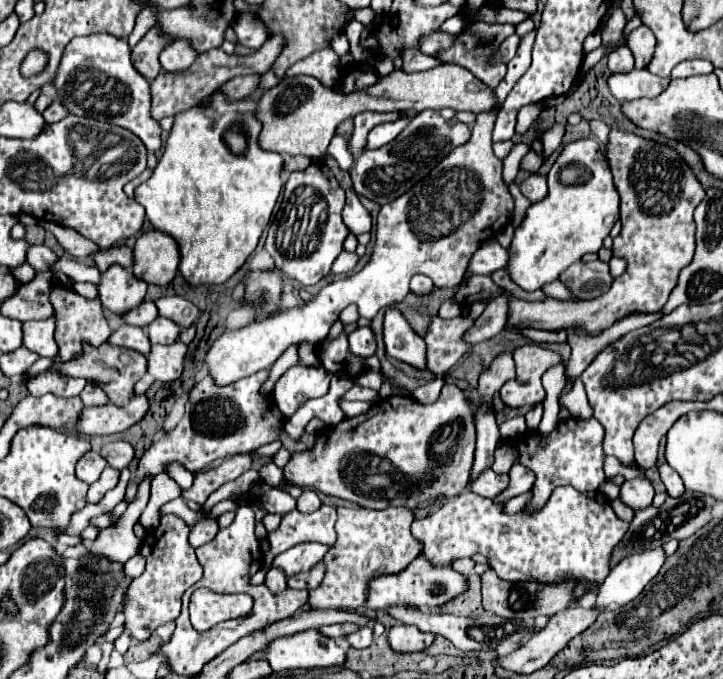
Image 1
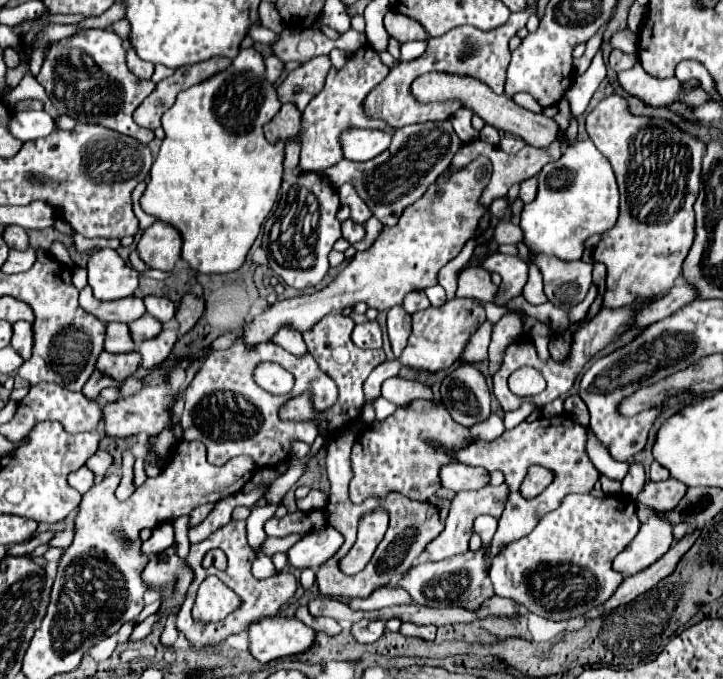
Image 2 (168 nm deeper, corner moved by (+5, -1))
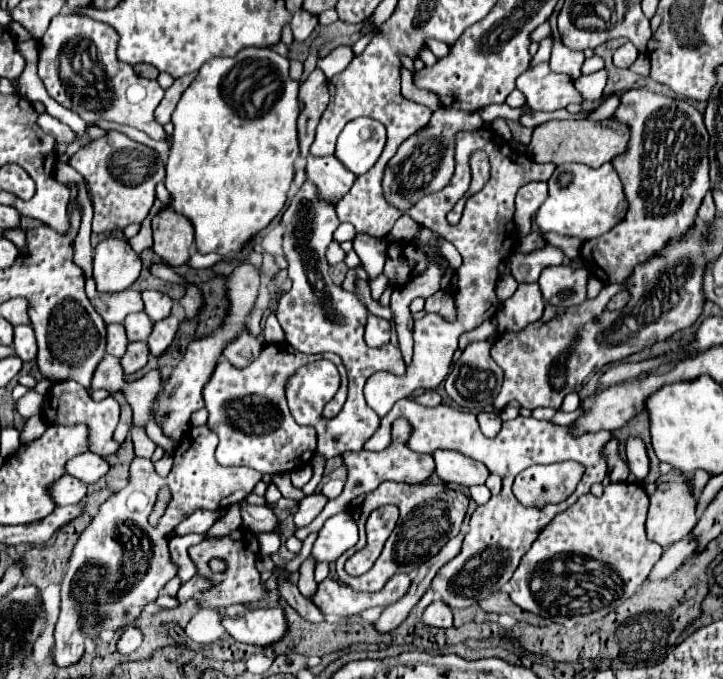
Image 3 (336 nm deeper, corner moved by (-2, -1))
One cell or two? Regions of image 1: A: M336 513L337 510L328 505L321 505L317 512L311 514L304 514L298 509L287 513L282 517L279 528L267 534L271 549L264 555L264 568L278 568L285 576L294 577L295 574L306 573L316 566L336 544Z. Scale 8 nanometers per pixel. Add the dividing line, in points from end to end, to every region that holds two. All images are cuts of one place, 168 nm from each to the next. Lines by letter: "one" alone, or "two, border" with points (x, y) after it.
A: two, border (330, 548), (316, 541), (302, 542), (277, 553), (270, 560), (271, 566)

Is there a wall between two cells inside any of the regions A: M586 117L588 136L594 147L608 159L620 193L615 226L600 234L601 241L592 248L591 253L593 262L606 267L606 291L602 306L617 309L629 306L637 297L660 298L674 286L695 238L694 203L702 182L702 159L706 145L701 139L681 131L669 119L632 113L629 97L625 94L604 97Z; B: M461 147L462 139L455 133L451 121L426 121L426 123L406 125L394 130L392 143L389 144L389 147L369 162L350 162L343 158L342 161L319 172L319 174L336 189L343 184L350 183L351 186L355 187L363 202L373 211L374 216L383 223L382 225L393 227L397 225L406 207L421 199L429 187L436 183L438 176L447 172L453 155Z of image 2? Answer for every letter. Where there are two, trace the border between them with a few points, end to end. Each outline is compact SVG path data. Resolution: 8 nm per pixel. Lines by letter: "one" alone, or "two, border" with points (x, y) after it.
A: one
B: one

